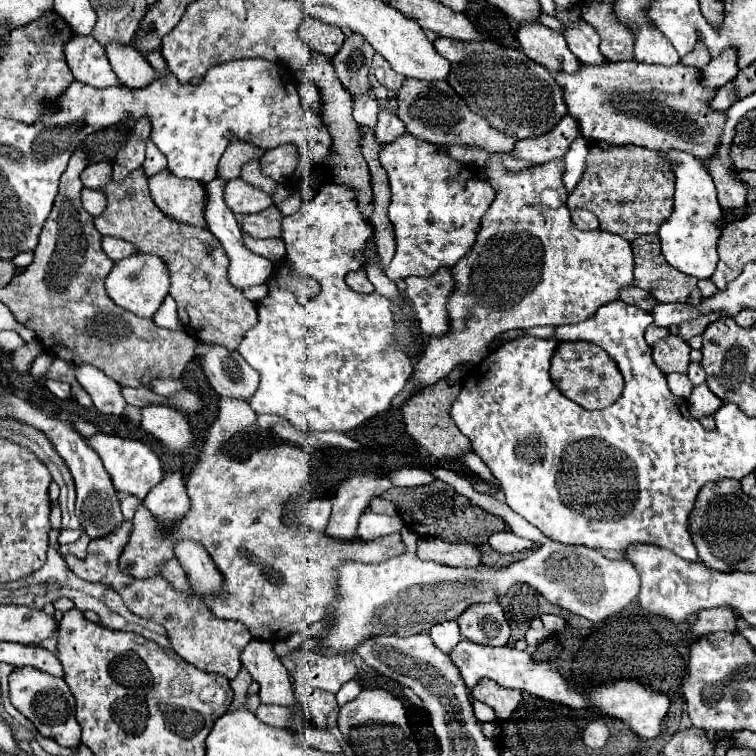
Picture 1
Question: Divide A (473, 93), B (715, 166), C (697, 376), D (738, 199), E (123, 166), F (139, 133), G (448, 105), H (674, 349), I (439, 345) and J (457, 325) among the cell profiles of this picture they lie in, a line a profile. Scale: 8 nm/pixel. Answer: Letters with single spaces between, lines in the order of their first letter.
A
B D
C
E F
G
H
I J

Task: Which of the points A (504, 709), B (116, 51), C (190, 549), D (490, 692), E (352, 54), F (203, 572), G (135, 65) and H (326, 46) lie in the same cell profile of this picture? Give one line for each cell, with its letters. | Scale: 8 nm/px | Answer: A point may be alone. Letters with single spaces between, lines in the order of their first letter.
A D
B G
C F
E
H

